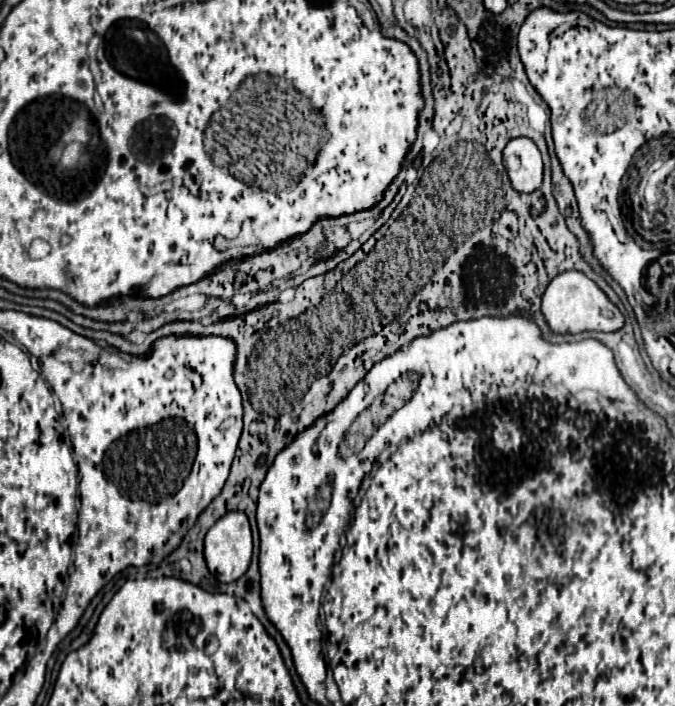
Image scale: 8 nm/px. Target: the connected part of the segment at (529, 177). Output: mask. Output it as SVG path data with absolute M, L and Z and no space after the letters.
M527 137L511 139L503 153L511 185L519 193L533 193L543 183L543 157L537 145Z

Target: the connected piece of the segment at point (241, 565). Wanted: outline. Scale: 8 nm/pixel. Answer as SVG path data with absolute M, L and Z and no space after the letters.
M239 511L227 513L205 535L205 561L207 561L209 571L221 583L233 583L239 577L243 577L251 563L251 553L253 553L251 529L249 529L249 521L245 513L239 513Z

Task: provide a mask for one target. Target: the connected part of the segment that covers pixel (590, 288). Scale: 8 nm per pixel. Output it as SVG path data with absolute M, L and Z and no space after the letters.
M565 271L557 275L543 297L541 311L555 333L581 333L581 331L605 331L613 333L625 325L621 311L609 301L609 297L581 271Z

